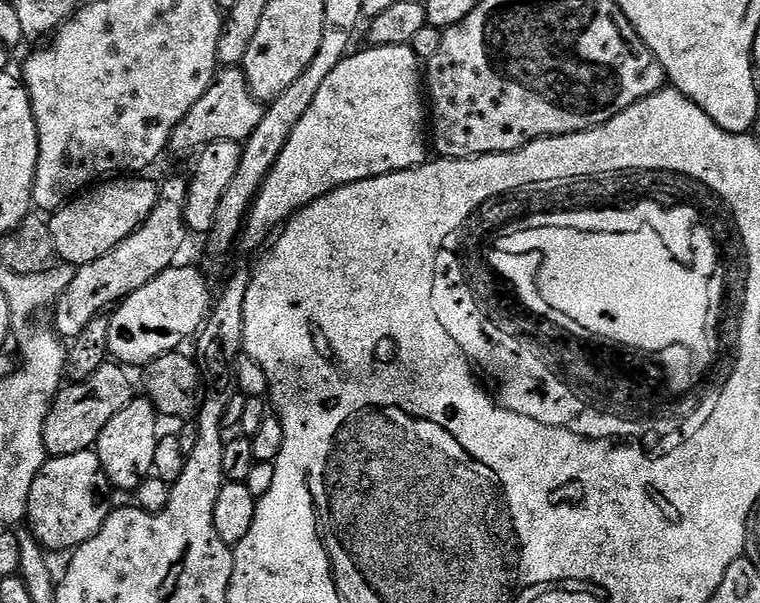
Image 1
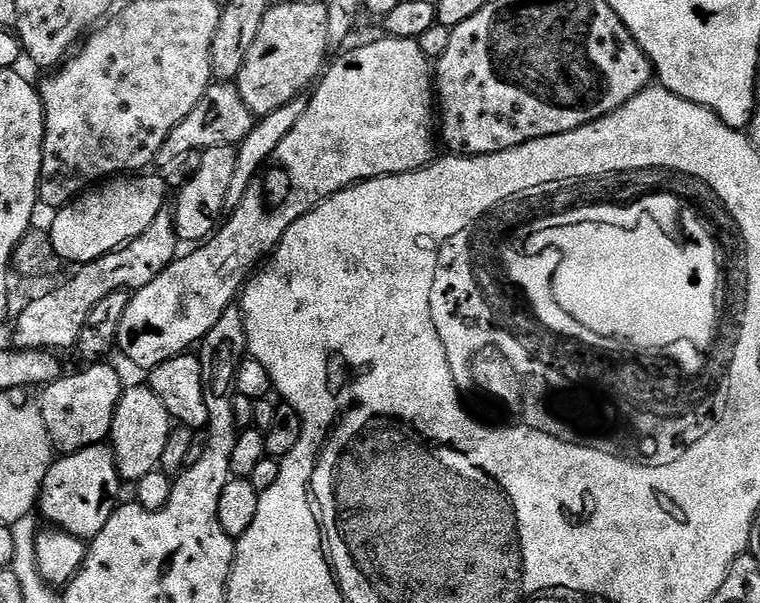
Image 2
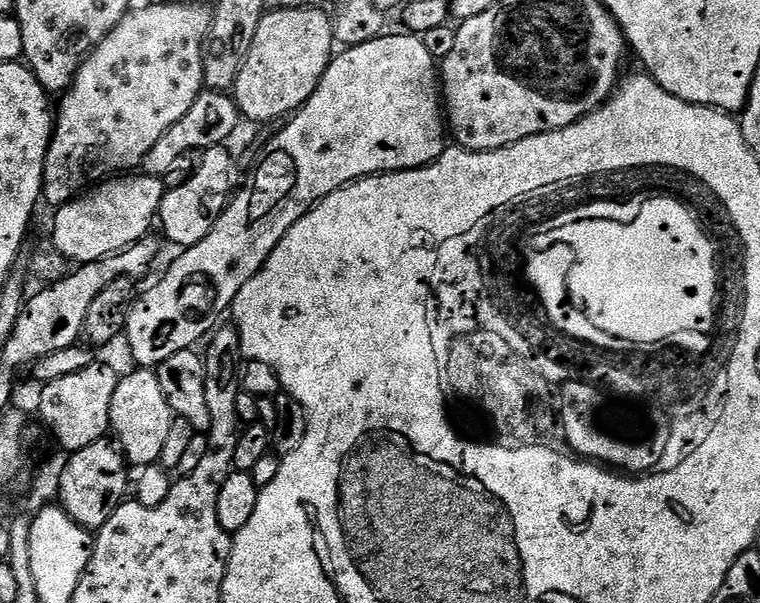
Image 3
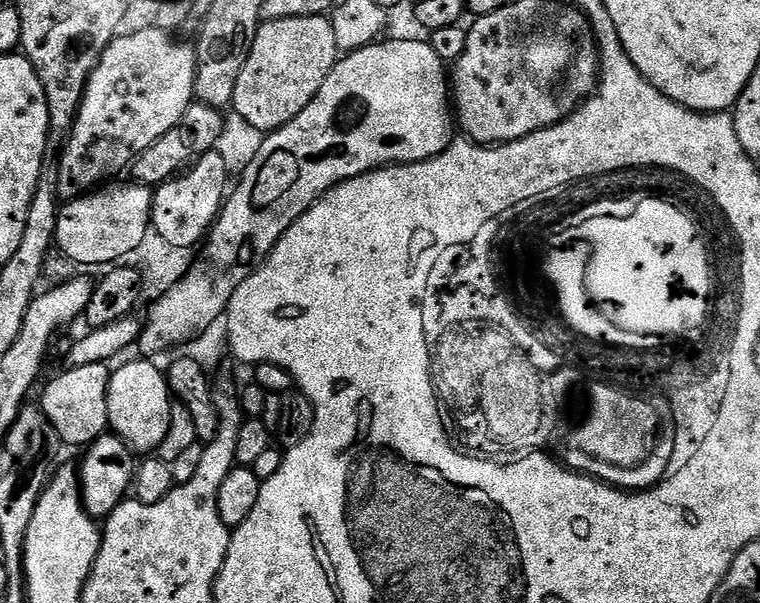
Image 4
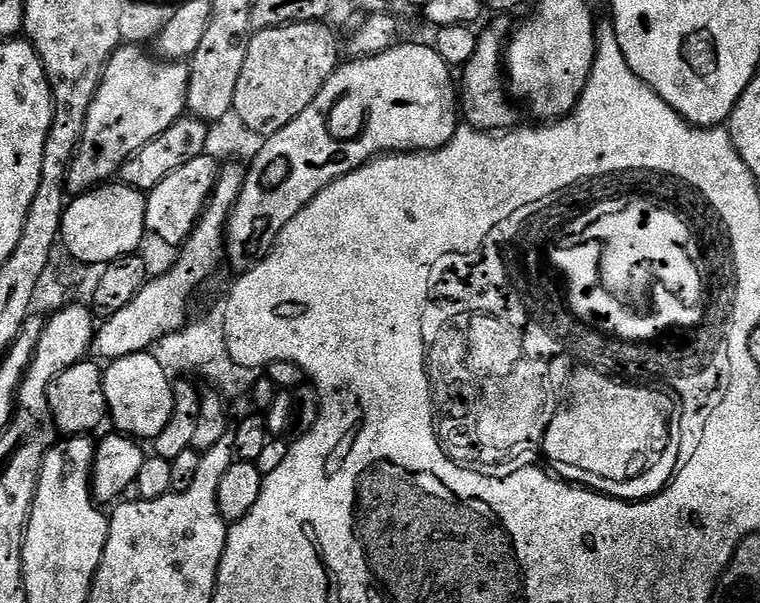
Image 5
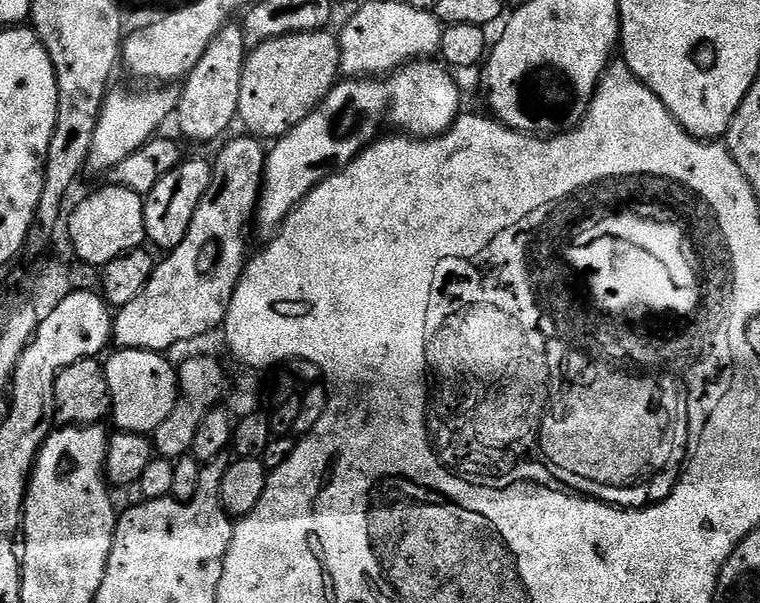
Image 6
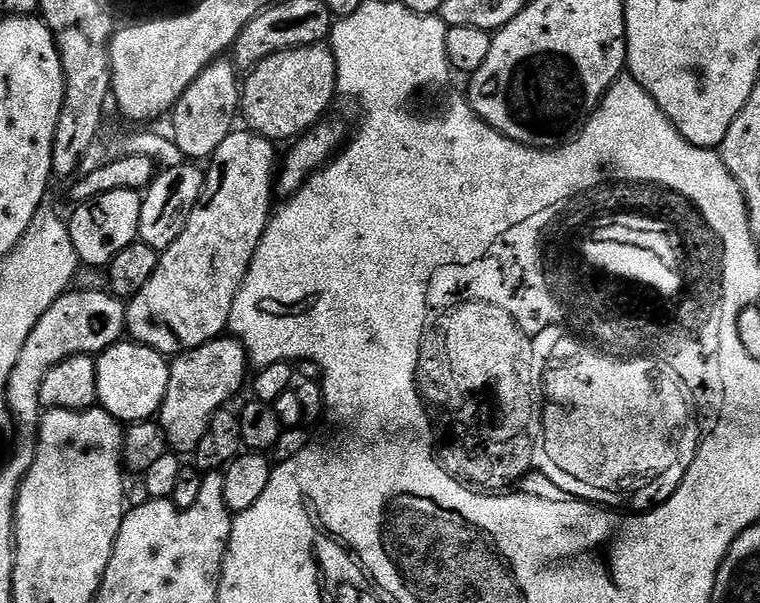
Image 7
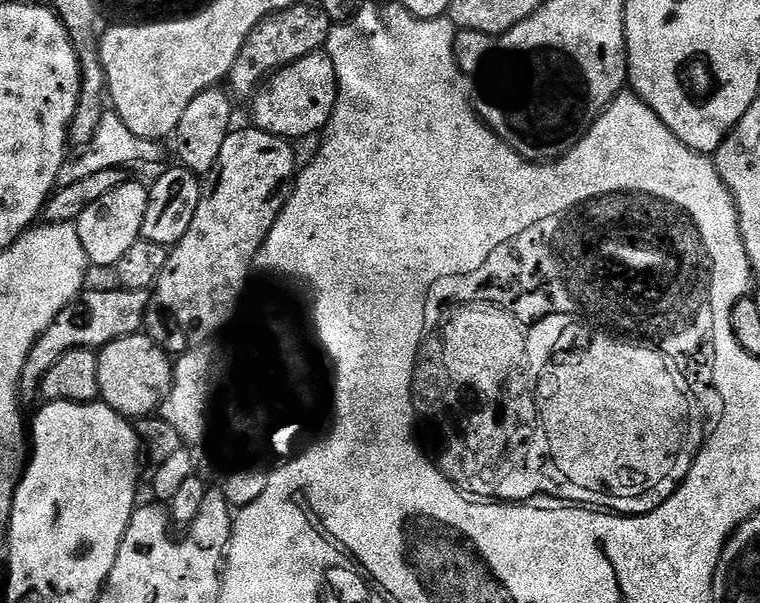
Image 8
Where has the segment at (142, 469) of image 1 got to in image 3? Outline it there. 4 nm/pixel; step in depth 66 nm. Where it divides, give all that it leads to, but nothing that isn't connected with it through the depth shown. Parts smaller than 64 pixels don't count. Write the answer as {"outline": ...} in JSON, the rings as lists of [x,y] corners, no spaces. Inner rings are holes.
{"outline":[[[135,371],[129,376],[121,375],[114,390],[114,402],[110,406],[110,432],[129,465],[142,469],[159,461],[174,417],[170,402],[166,402],[166,394],[162,394],[162,386],[158,386],[155,371]]]}

